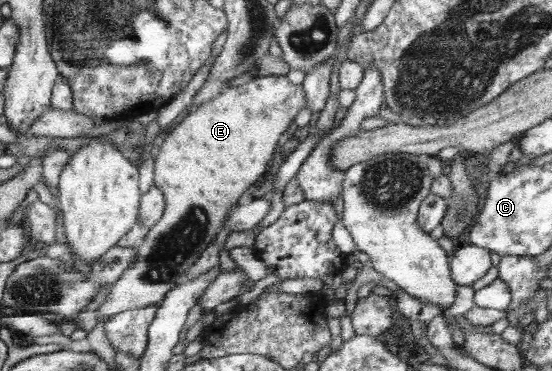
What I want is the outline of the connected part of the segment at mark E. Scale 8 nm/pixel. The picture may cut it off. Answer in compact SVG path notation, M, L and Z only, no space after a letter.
M287 75L262 76L239 86L229 86L223 89L212 100L198 106L195 111L176 126L172 126L168 136L161 144L155 160L155 183L164 195L164 213L162 217L150 228L143 244L137 248L136 260L132 266L121 275L116 283L111 285L109 295L97 307L95 314L97 320L107 320L113 315L161 304L169 290L176 286L173 284L173 274L183 272L199 258L199 250L207 248L215 234L221 230L221 224L228 222L229 211L237 206L237 198L265 172L277 142L293 122L299 110L307 108L305 92L302 86L295 86L289 82Z

